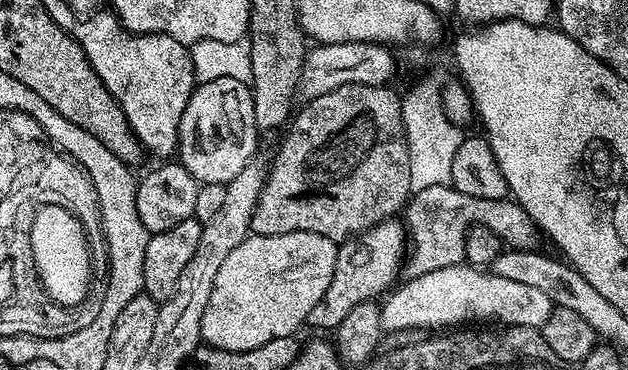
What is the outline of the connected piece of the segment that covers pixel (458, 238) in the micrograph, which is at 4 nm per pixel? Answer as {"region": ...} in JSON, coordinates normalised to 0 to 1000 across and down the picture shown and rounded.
{"region":[[[713,497],[670,508],[656,522],[645,559],[645,619],[651,673],[645,689],[648,751],[677,746],[677,735],[696,735],[696,724],[715,724],[737,708],[740,638],[750,611],[771,611],[779,627],[791,627],[803,668],[815,676],[849,676],[860,659],[861,624],[852,600],[812,532],[798,541],[764,541],[760,530],[740,530]]]}

